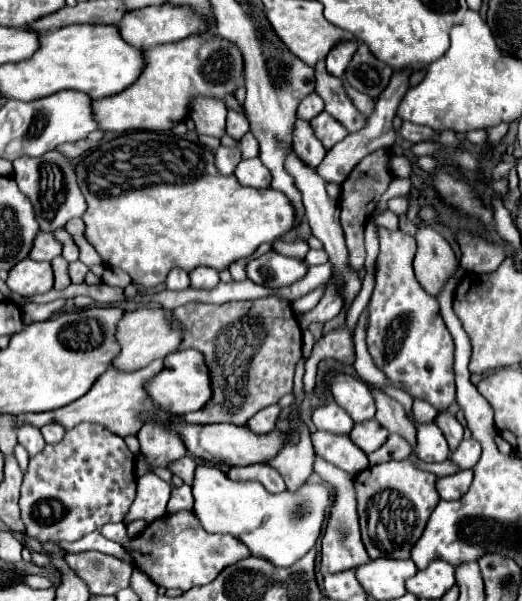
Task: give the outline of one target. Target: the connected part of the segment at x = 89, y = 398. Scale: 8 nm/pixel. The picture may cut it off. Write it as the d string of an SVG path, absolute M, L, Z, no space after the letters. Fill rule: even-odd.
M160 358L150 362L146 368L140 368L140 370L134 370L134 372L120 372L118 368L110 368L94 382L94 386L82 398L78 398L72 404L62 406L58 410L40 412L40 414L22 414L22 416L18 416L18 424L28 422L28 424L42 428L48 422L58 422L66 430L70 430L70 428L74 428L82 422L96 422L96 424L102 424L104 428L108 428L110 432L114 432L122 438L136 434L144 424L144 414L158 414L160 412L158 406L154 404L154 400L146 394L144 384L150 378L154 378L162 368L164 368L164 364L162 364Z

